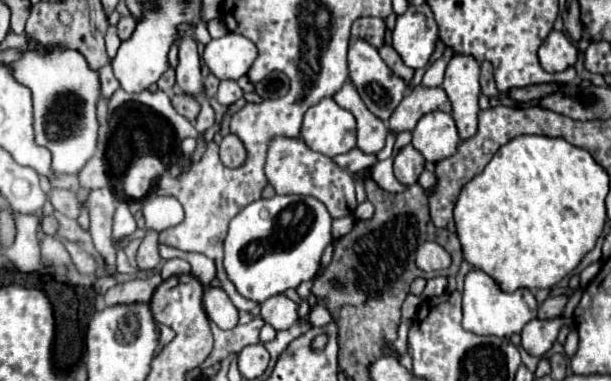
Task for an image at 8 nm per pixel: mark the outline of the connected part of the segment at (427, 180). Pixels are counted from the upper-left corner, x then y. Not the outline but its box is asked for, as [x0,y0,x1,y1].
[418,170,437,195]

